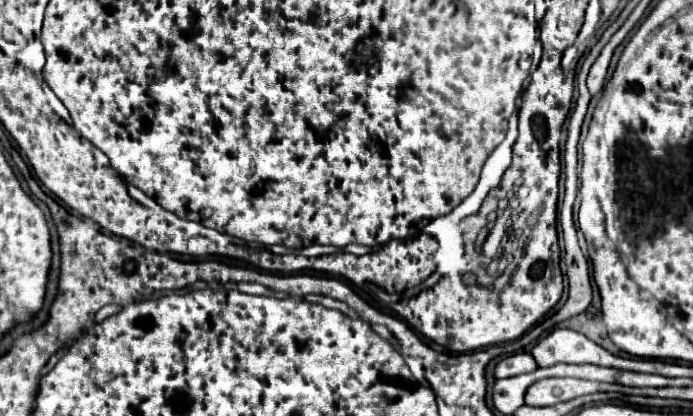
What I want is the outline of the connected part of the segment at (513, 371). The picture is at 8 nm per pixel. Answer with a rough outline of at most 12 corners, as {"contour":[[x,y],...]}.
{"contour":[[512,354],[498,362],[496,378],[538,368],[532,354]]}

